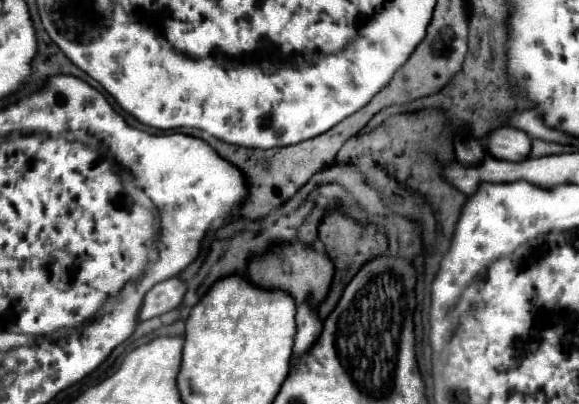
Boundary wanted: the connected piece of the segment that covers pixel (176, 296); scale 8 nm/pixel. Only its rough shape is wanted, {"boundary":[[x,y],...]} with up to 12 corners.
{"boundary":[[169,278],[155,284],[143,298],[139,320],[177,308],[185,282]]}

